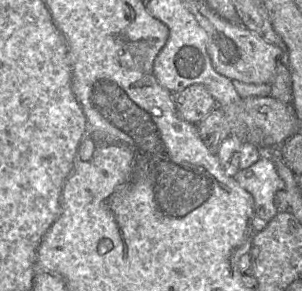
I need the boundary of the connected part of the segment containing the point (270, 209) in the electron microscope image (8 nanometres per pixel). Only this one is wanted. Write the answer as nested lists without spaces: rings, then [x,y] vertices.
[[[263,154],[249,168],[239,169],[233,178],[252,195],[253,227],[256,232],[263,230],[279,212],[274,201],[276,192],[285,188],[285,183],[279,177],[274,161]]]

